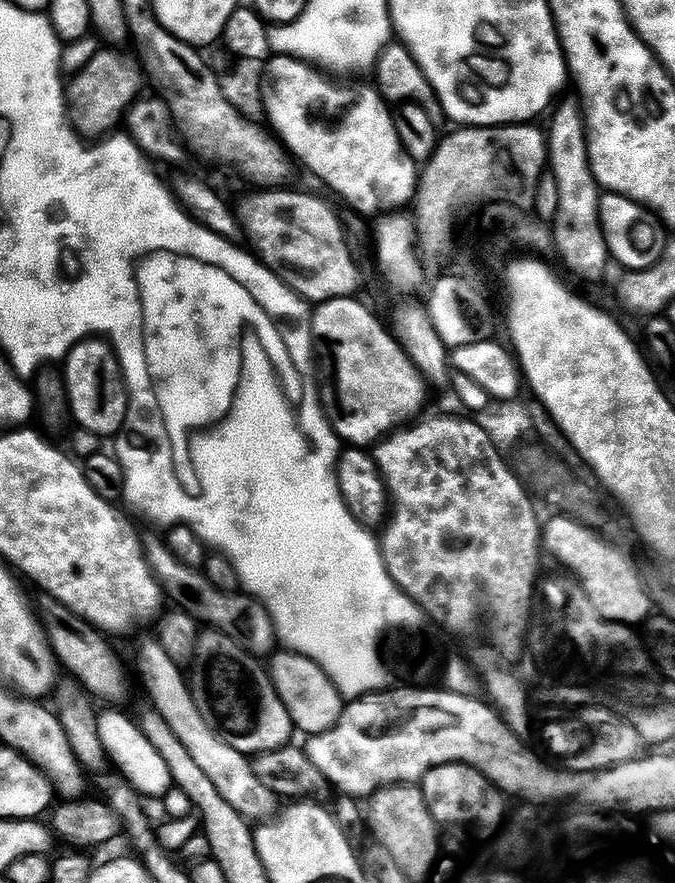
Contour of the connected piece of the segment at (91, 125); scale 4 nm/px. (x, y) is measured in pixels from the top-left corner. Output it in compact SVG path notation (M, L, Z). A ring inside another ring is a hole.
M101 50L96 52L94 58L90 58L88 65L71 77L72 85L70 83L67 85L66 115L73 129L81 137L107 137L113 131L111 128L119 120L121 123L125 119L128 109L136 103L141 95L141 69L135 63L132 65L130 61L123 60L114 52L117 51Z

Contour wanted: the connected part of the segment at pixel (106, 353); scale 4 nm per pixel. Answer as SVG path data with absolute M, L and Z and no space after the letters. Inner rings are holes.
M85 338L69 348L62 367L66 404L70 416L77 420L76 424L101 438L115 437L125 427L128 419L128 390L111 343L104 338Z

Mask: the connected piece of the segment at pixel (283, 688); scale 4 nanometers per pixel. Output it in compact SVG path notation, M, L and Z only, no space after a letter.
M280 650L271 657L270 675L272 685L276 687L282 706L290 714L293 725L300 728L308 736L316 736L320 732L330 730L342 719L340 712L346 707L340 692L330 682L330 678L310 658L300 656L297 652Z

